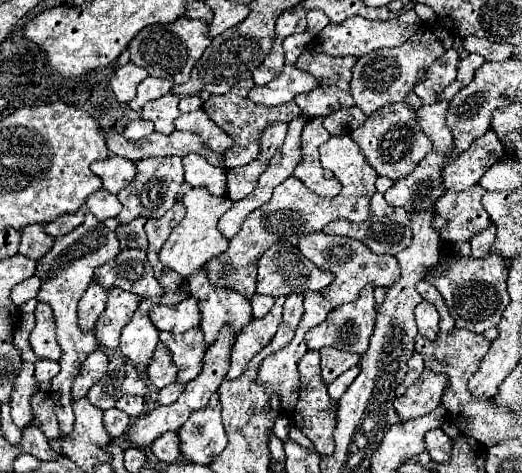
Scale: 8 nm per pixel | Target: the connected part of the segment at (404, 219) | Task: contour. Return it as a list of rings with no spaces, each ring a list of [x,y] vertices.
[[[395,209],[391,217],[371,217],[363,223],[351,221],[331,221],[323,231],[329,235],[345,235],[363,241],[373,253],[397,255],[409,247],[411,233],[411,215],[405,209]]]

